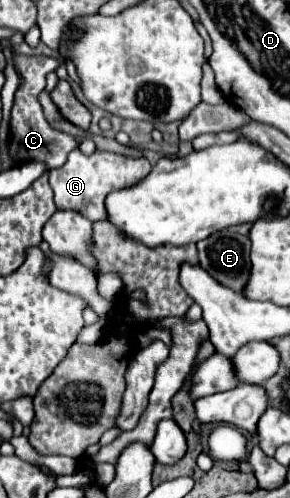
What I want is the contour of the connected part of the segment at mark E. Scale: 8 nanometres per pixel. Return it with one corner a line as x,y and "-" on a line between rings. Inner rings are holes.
220,231
196,243
200,267
210,275
238,293
250,273
250,239
246,235

